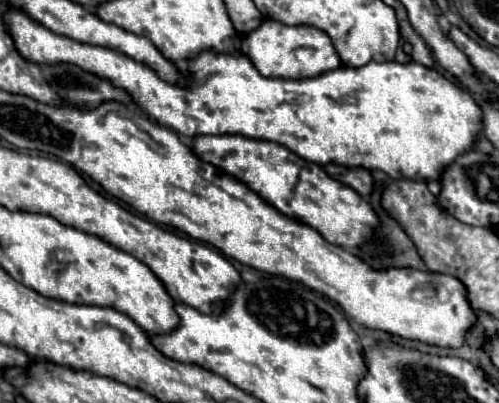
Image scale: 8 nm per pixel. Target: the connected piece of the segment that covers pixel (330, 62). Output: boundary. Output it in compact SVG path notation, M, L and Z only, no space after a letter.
M266 19L258 29L244 35L242 53L250 57L254 67L264 77L306 79L306 77L316 77L316 75L322 75L326 71L340 67L340 59L334 47L330 45L330 37L326 37L326 33L308 25L290 27L272 19Z

